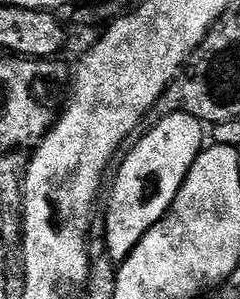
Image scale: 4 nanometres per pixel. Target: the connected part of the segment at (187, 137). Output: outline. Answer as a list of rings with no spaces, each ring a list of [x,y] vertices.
[[[174,113],[157,124],[125,154],[110,193],[110,206],[106,209],[106,253],[114,263],[125,261],[146,232],[170,210],[192,163],[204,148],[204,125],[196,118]]]

